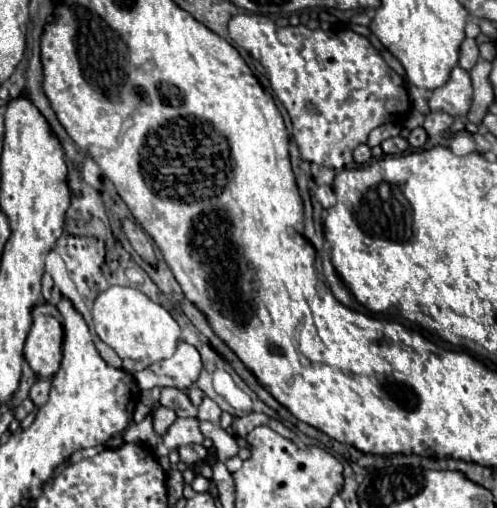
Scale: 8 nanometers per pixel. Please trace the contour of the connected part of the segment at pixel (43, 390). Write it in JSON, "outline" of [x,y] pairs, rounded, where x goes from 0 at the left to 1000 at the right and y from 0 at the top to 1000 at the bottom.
{"outline":[[[74,746],[58,770],[58,785],[82,801],[95,793],[95,781],[99,781],[99,766],[103,766],[103,750],[99,746]]]}

